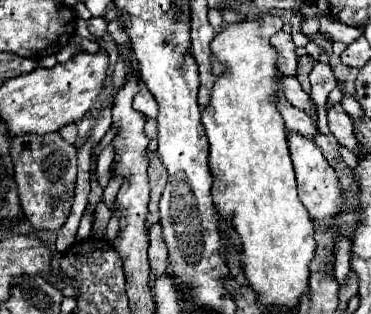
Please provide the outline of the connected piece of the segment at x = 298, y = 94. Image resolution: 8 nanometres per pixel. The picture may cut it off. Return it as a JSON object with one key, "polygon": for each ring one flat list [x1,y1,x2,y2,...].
{"polygon":[[285,78,285,82,283,82,283,94,297,108,303,108,303,110,313,110,315,108,313,100,309,98,309,94,301,88,301,84,295,78]]}

